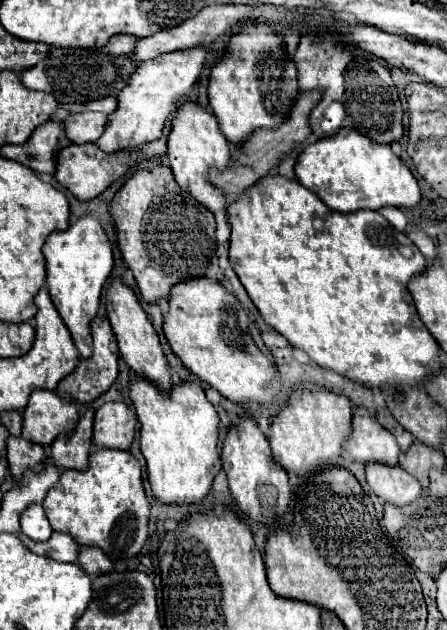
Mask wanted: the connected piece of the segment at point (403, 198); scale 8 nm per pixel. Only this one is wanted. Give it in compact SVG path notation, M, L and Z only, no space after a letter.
M342 128L336 136L330 136L330 138L324 138L324 140L318 140L318 142L306 146L300 152L300 156L296 158L294 170L296 170L296 180L304 188L314 192L328 208L342 212L342 214L350 214L350 212L358 212L358 210L380 210L386 206L414 208L420 202L420 188L418 188L416 178L400 162L400 158L394 156L390 146L376 144L374 140L368 140L366 136L360 136L358 132L348 132L346 128Z

